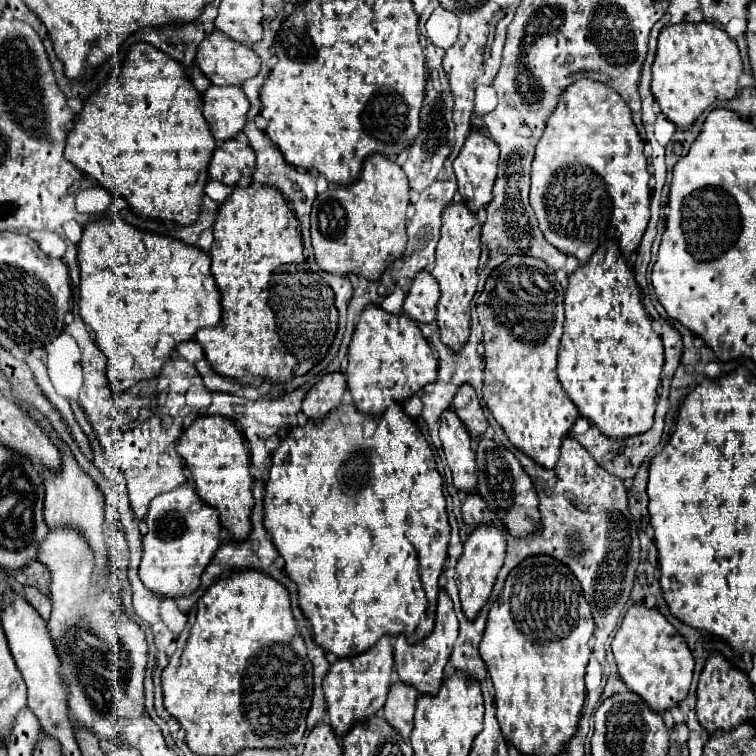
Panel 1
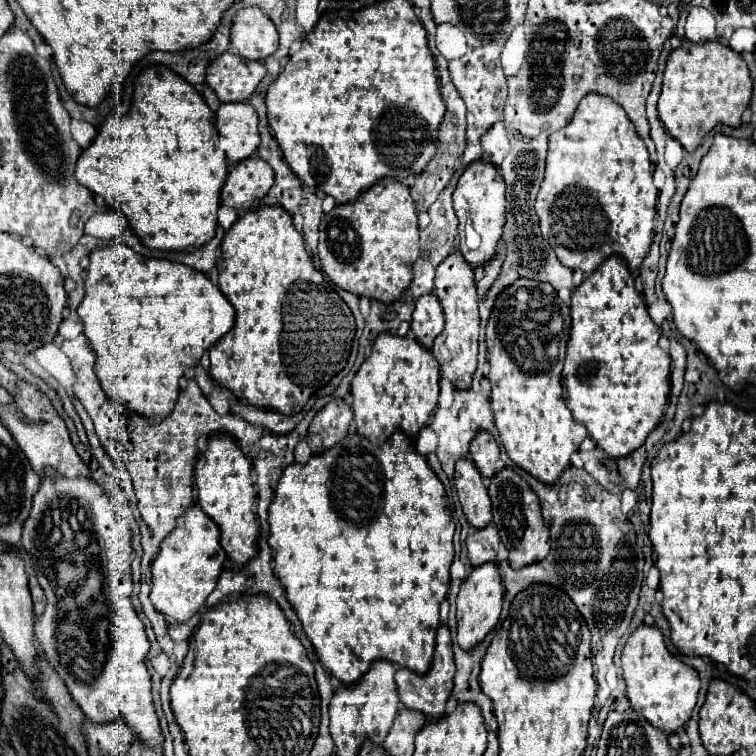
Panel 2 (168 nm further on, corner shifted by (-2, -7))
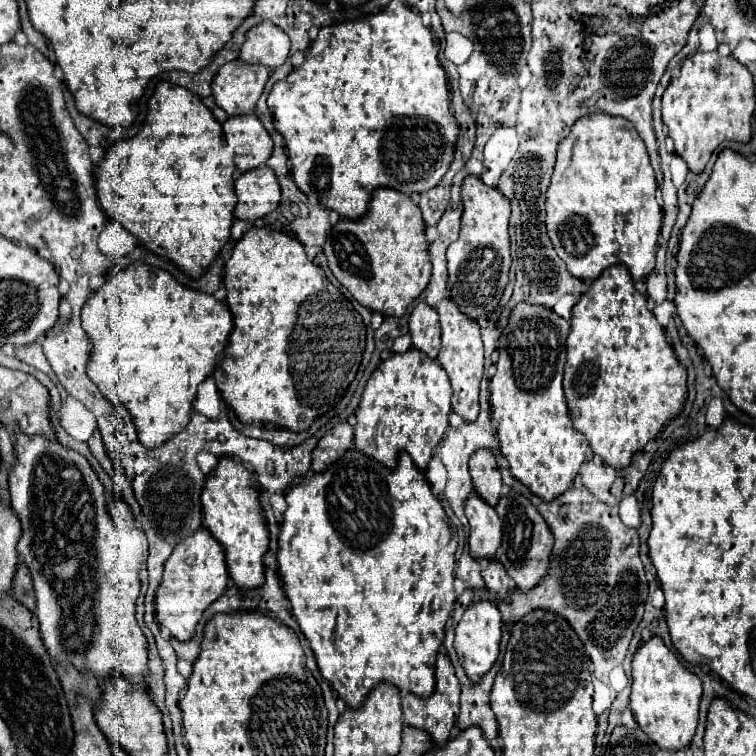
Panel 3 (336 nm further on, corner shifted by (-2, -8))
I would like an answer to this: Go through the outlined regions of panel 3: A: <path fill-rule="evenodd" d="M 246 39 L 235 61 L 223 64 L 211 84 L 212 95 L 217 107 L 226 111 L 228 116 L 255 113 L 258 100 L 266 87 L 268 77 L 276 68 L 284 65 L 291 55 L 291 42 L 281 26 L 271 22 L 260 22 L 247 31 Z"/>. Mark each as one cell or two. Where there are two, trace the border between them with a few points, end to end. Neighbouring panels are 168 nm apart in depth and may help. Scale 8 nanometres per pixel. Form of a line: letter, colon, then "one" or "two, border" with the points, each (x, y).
A: two, border (239, 59), (262, 64), (271, 71)

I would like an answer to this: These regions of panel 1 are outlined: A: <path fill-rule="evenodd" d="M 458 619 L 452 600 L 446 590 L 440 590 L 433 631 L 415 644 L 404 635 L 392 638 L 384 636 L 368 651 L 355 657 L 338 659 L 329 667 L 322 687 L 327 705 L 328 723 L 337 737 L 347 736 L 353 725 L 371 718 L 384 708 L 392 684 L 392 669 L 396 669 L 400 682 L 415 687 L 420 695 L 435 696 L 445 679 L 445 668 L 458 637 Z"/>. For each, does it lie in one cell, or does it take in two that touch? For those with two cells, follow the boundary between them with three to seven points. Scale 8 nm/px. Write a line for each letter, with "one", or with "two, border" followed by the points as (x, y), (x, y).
A: two, border (394, 638), (392, 640), (392, 655), (395, 668)

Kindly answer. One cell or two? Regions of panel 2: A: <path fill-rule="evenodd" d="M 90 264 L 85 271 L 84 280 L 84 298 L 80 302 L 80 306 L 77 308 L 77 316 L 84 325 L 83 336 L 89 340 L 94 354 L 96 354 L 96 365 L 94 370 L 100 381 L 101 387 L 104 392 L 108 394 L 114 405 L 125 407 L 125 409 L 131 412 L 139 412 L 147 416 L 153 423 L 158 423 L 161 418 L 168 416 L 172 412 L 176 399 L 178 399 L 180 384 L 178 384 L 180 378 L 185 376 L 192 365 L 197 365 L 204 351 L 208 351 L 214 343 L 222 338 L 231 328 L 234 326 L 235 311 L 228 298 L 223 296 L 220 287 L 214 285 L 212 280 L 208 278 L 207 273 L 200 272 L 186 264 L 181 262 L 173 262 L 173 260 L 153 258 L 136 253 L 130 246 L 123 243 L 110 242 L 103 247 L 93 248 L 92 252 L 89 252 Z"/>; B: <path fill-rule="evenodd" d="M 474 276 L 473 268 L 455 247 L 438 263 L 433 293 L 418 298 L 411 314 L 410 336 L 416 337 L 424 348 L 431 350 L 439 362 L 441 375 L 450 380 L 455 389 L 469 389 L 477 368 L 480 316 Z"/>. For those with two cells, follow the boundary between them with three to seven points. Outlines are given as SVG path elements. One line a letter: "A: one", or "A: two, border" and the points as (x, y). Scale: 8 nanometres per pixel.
A: one
B: two, border (432, 293), (438, 298), (442, 308), (444, 324), (433, 340), (431, 349)

